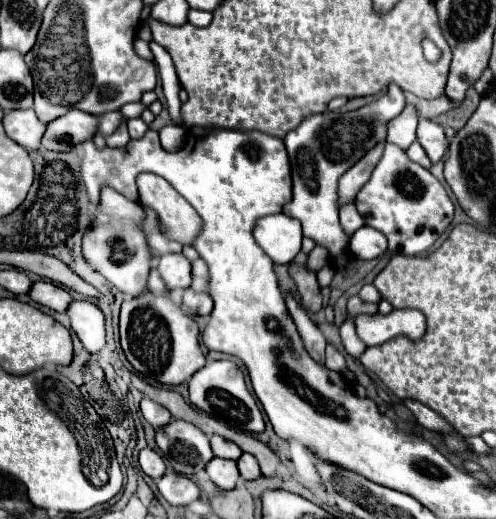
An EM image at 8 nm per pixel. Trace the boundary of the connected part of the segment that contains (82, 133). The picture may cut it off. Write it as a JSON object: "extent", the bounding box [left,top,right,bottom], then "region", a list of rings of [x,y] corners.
{"extent":[41,111,97,151],"region":[[[69,111],[45,125],[41,147],[49,151],[69,151],[73,145],[91,139],[97,131],[97,117],[83,111]]]}

